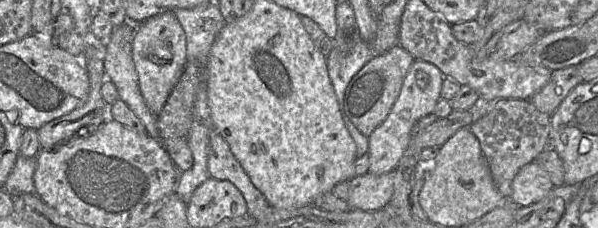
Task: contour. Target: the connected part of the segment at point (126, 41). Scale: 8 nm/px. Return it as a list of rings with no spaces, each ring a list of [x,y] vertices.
[[[126,22],[114,27],[113,33],[106,41],[104,70],[106,79],[116,86],[119,99],[125,102],[141,120],[147,134],[158,139],[157,117],[150,112],[141,95],[138,75],[132,59],[136,25]]]

